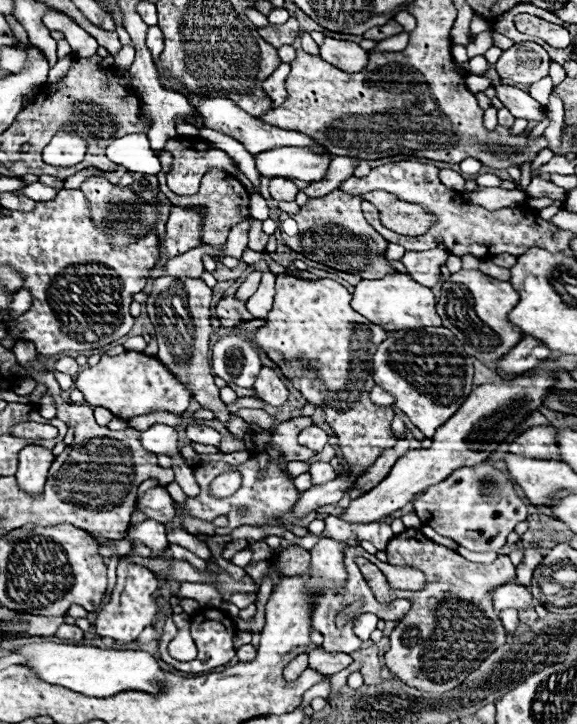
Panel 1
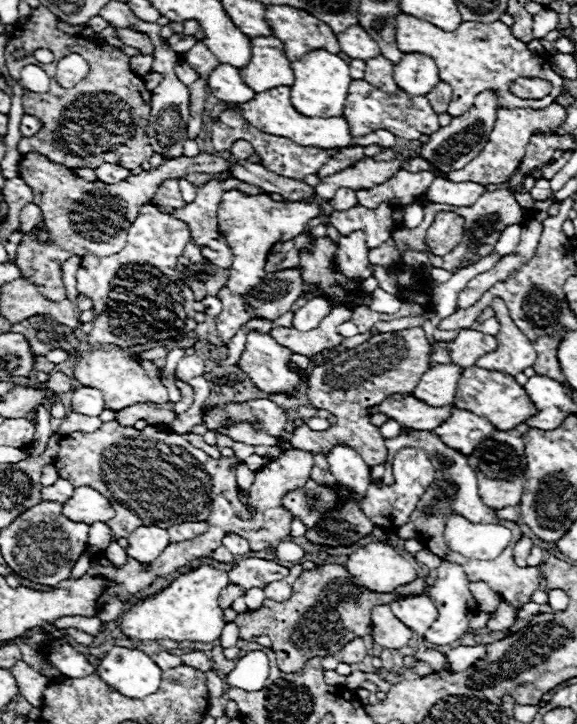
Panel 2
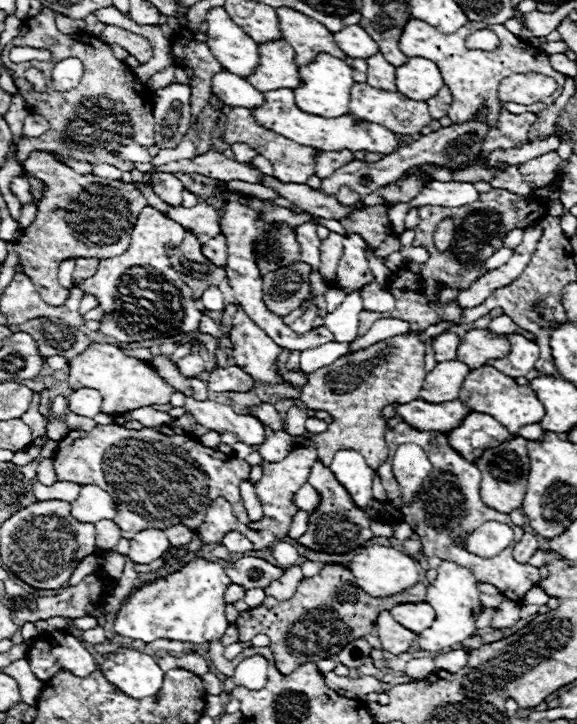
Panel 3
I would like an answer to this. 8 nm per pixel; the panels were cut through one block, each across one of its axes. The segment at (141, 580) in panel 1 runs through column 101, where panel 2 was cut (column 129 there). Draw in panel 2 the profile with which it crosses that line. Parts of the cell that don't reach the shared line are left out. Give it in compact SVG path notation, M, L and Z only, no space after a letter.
M208 564L198 566L196 570L180 576L160 596L146 598L144 602L134 604L120 622L120 628L126 636L136 640L174 640L174 642L214 642L220 638L224 628L224 614L218 606L218 594L230 580L226 572L220 572Z

